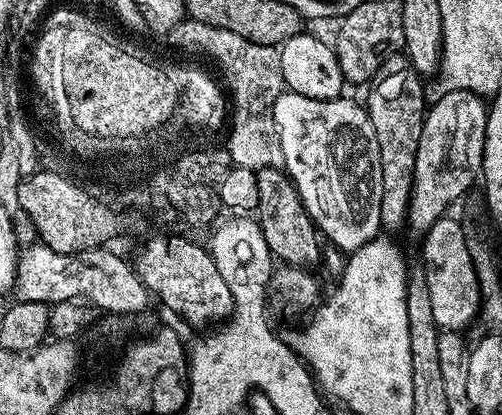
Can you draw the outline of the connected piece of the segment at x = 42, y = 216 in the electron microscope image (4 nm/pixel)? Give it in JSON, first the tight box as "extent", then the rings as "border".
{"extent":[17,170,114,254],"border":[[[37,170],[31,176],[24,176],[17,190],[17,202],[21,202],[21,210],[29,214],[38,243],[49,246],[49,250],[57,254],[86,252],[92,247],[91,239],[103,242],[114,226],[113,218],[105,214],[98,199],[95,201],[81,185],[59,172]]]}

